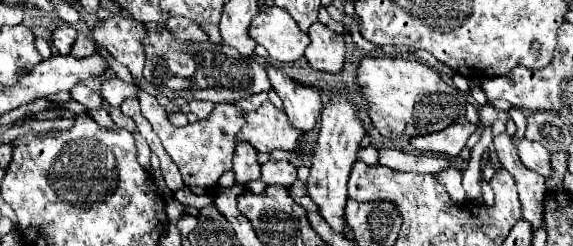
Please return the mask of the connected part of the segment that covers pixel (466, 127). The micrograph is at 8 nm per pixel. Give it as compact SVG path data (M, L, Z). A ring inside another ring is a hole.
M460 118L460 122L454 122L452 126L436 132L412 138L412 148L418 152L432 152L432 154L446 154L446 156L458 156L460 150L466 146L466 140L476 132L476 124L468 122L466 118Z

